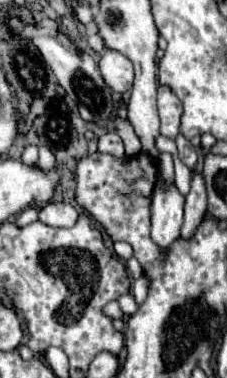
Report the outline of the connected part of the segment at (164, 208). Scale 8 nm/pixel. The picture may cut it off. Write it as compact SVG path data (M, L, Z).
M161 181L155 187L151 205L151 239L159 247L169 247L179 237L183 225L183 205L185 197L175 185Z

